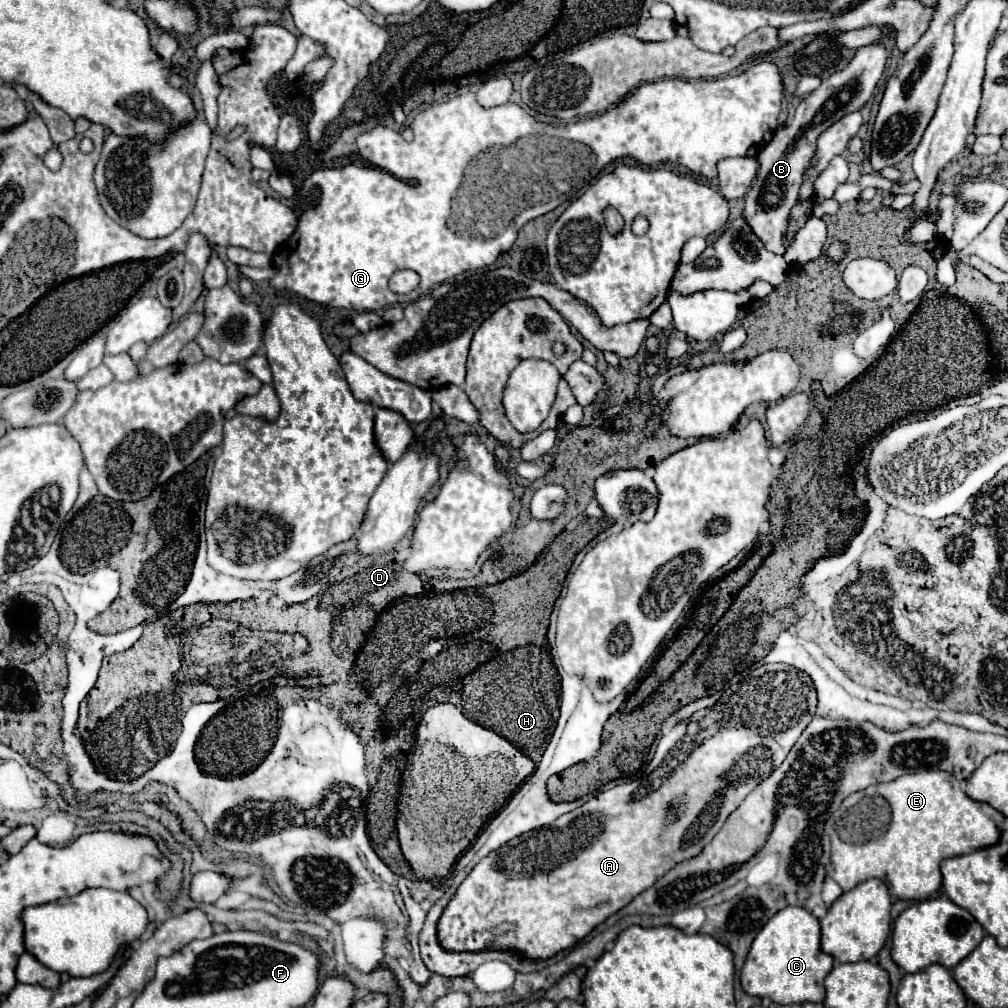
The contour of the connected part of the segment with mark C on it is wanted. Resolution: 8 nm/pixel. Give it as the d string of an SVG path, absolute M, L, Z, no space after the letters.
M786 906L774 914L758 932L740 972L746 994L770 998L776 1004L822 1002L826 996L824 978L832 970L834 958L820 950L820 922L800 906Z

